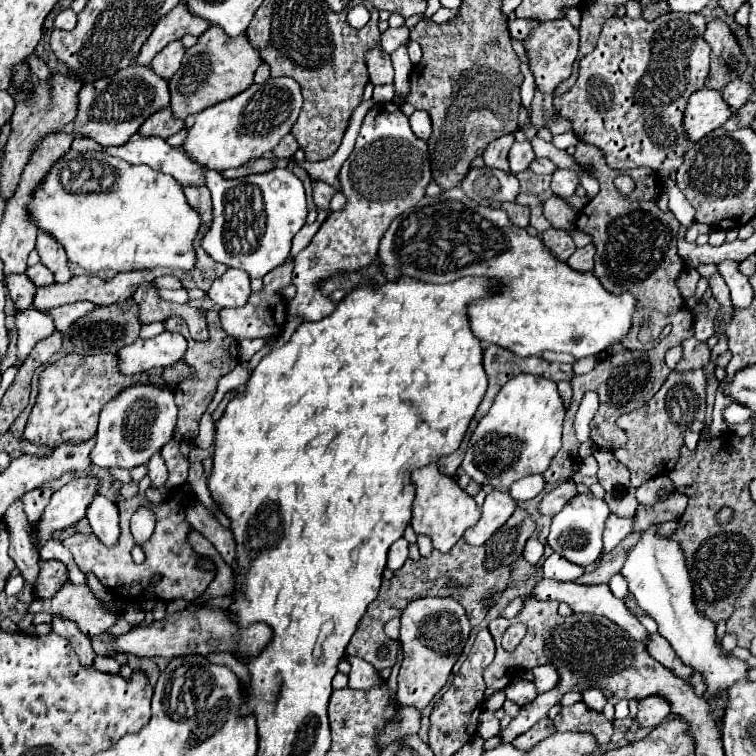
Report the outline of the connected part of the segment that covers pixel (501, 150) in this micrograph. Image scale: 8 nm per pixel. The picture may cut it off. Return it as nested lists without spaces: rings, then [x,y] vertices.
[[[507,134],[495,142],[491,142],[487,146],[487,152],[483,154],[485,158],[485,166],[487,168],[499,168],[503,172],[509,172],[509,162],[507,162],[507,152],[511,148],[511,144],[515,142],[513,134]]]

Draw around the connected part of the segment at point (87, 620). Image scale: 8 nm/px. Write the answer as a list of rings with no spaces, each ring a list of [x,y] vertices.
[[[65,582],[49,600],[33,600],[29,612],[47,612],[59,618],[67,618],[75,622],[77,628],[89,638],[101,636],[119,620],[115,612],[103,612],[103,608],[99,608],[99,600],[91,596],[87,586],[77,586],[71,582]]]

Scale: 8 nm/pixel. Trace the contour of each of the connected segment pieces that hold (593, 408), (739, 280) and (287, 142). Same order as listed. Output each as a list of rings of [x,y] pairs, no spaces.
[[[587,392],[581,400],[576,417],[574,428],[576,438],[580,443],[590,439],[590,422],[597,413],[599,398],[596,392]]]
[[[724,261],[717,264],[717,268],[731,290],[731,302],[737,308],[747,308],[751,304],[751,284],[747,276],[743,278],[743,274],[739,272],[738,263],[734,262],[734,267],[728,265],[728,262]]]
[[[287,134],[287,136],[281,138],[281,142],[271,152],[273,152],[275,158],[293,158],[293,154],[295,154],[297,148],[299,146],[295,144],[295,138],[291,134]]]

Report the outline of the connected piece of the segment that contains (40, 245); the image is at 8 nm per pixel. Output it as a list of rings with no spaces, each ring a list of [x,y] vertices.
[[[39,232],[37,236],[37,252],[41,256],[41,264],[45,264],[53,272],[55,282],[67,282],[71,278],[63,246],[51,240],[51,236],[47,236],[45,232]]]

